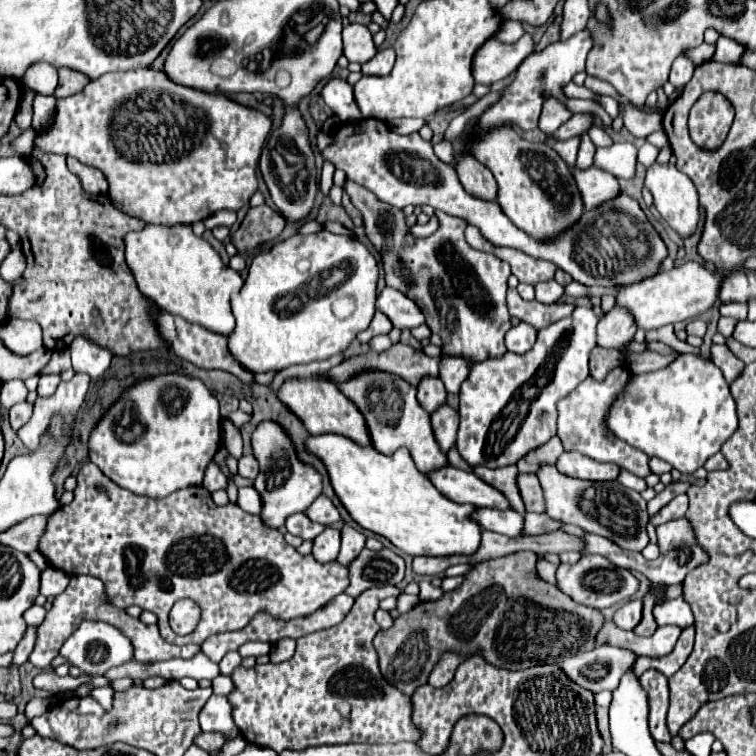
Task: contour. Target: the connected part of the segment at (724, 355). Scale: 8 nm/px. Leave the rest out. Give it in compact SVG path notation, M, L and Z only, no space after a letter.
M712 345L712 357L716 367L720 367L720 371L724 373L724 379L728 383L732 383L744 369L744 363L740 359L734 357L734 353L726 347L726 345Z

